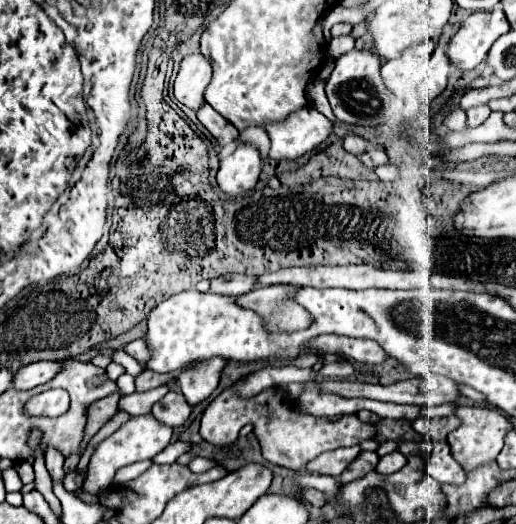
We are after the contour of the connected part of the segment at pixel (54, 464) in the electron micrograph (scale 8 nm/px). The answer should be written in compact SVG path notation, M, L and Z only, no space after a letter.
M47 446L47 450L45 450L45 464L47 464L47 470L49 470L53 482L63 480L63 476L65 476L65 472L63 472L63 460L65 458L63 458L63 454L57 448Z

